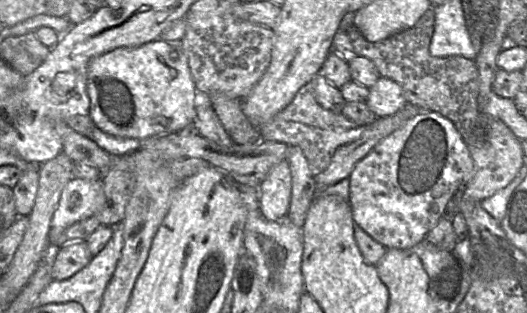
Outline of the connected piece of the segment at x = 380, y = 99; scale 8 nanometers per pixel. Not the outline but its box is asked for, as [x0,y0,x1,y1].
[365,76,406,117]

